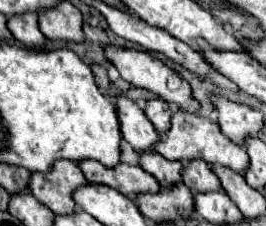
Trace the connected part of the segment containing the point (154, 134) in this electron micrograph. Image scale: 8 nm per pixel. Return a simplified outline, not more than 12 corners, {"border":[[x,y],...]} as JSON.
{"border":[[116,95],[122,139],[136,151],[160,141],[144,111]]}

